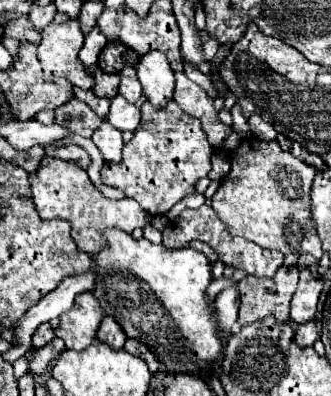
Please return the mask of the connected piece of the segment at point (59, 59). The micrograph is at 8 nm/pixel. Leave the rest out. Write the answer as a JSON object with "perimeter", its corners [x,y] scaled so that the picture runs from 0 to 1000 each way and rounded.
{"perimeter":[[[211,48],[187,63],[145,63],[127,73],[127,104],[115,114],[115,149],[127,159],[133,189],[193,194],[218,215],[248,225],[284,220],[284,194],[260,184],[254,164],[236,149],[236,129],[248,124],[254,88],[230,48]]]}

